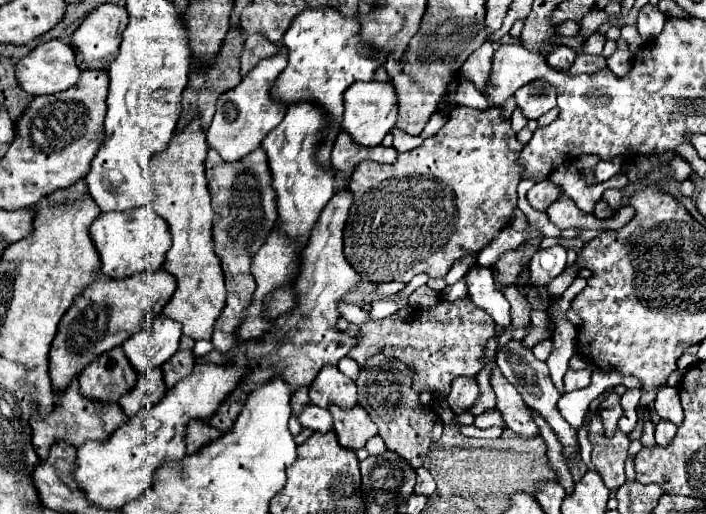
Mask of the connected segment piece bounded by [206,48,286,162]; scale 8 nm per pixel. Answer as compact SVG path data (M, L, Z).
M280 48L276 56L260 60L260 64L252 72L248 72L248 76L244 76L236 88L224 92L224 96L220 96L220 100L216 102L216 114L208 128L206 142L210 148L218 150L218 154L224 160L234 162L244 158L262 144L264 136L270 130L274 130L282 122L286 108L270 98L270 88L284 68L286 68L286 48Z

